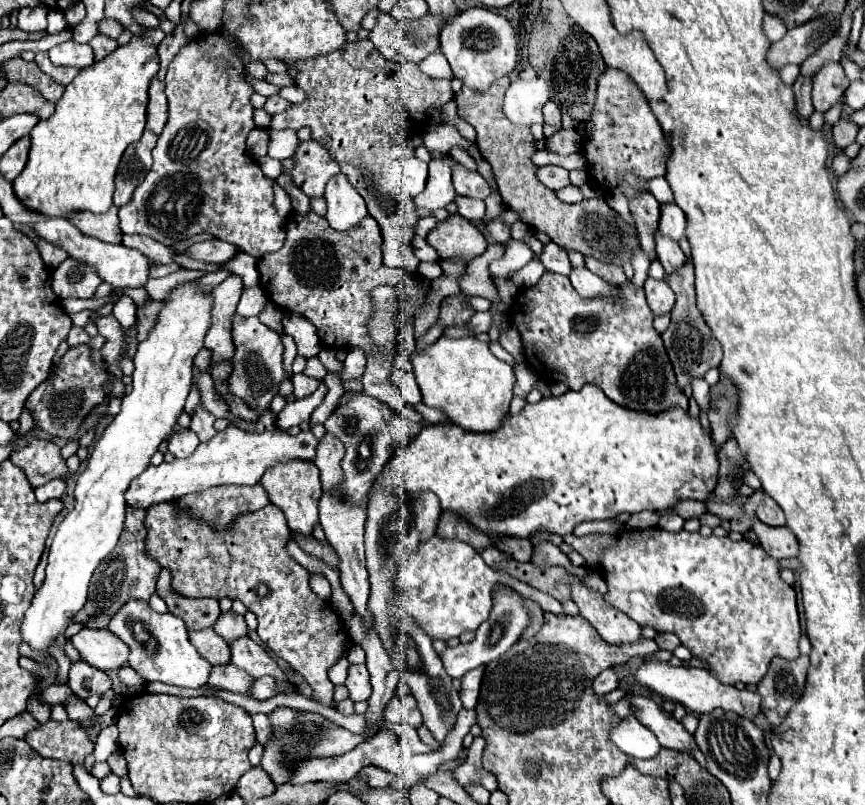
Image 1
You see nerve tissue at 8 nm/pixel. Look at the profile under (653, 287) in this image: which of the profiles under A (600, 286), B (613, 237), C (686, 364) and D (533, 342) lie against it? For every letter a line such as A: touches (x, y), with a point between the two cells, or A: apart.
A: apart
B: apart
C: touches (672, 292)
D: touches (647, 303)

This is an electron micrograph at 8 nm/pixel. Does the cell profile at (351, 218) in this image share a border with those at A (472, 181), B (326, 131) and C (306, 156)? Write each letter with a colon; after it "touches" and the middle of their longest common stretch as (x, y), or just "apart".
A: apart
B: touches (356, 190)
C: touches (327, 184)

